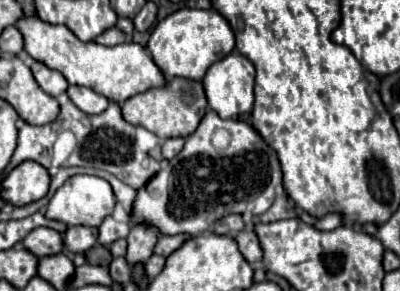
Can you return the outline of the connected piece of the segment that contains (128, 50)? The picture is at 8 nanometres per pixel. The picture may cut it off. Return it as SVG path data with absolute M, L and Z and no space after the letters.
M24 18L18 22L24 34L24 50L38 62L52 70L64 74L68 84L78 84L92 88L94 92L106 96L110 102L122 104L124 100L142 94L150 88L166 86L166 78L156 62L150 58L146 48L134 42L124 42L118 46L102 46L96 42L80 42L66 26L52 26L40 18Z

